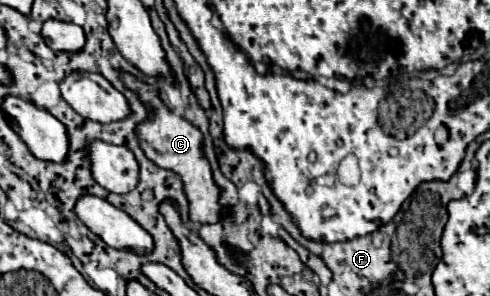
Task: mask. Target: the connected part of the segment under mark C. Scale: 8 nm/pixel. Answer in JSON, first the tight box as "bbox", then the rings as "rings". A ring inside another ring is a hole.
{"bbox":[124,73,222,223],"rings":[[[124,73],[124,83],[132,89],[138,91],[140,97],[144,97],[144,101],[148,101],[148,105],[152,105],[152,109],[156,109],[156,113],[150,117],[150,121],[142,123],[138,129],[138,137],[140,137],[140,147],[144,149],[146,157],[150,161],[154,161],[156,165],[160,165],[162,169],[170,169],[174,173],[178,173],[184,181],[184,191],[186,197],[190,201],[190,221],[194,223],[220,223],[222,221],[222,205],[220,201],[220,187],[216,185],[214,177],[212,177],[212,167],[204,155],[204,137],[200,133],[198,127],[194,127],[192,123],[188,123],[186,119],[174,115],[156,95],[156,89],[152,89],[152,85],[144,85],[142,81],[138,81],[136,77]]]}

